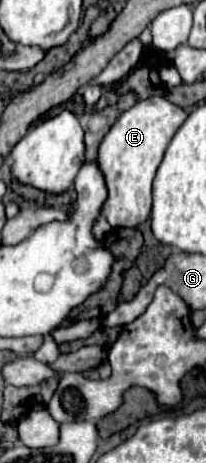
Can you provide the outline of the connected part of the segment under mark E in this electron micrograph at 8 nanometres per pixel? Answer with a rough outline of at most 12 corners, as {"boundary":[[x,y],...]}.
{"boundary":[[138,100],[104,136],[96,164],[112,228],[152,210],[152,180],[186,112]]}

